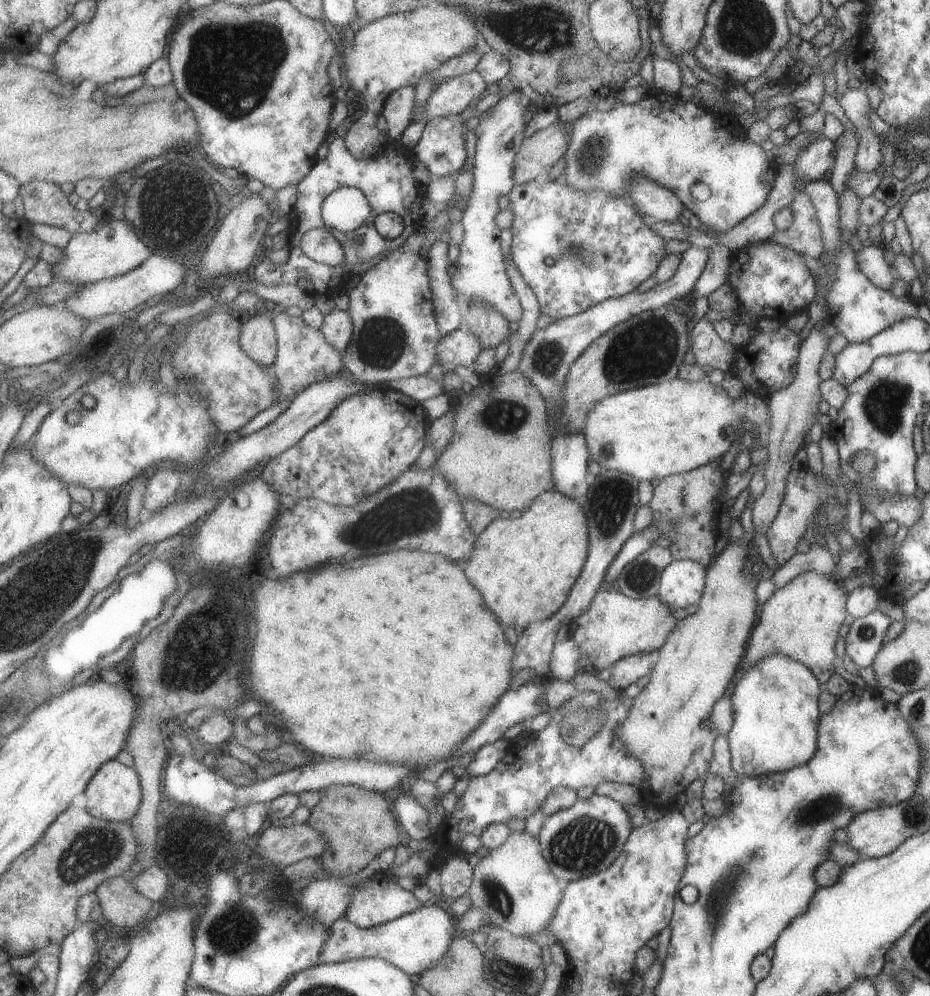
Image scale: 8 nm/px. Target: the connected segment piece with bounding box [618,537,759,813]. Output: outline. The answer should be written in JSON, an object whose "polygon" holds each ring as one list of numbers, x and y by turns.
{"polygon":[[745,537,740,542,729,542,720,552,720,556,709,564,704,594,697,602,698,610,678,620,666,644,656,651,650,681,633,699,627,720,618,730,620,740,627,744,627,751,637,757,646,770,646,778,640,786,646,805,654,806,665,813,675,806,678,795,684,794,691,782,697,778,705,778,714,760,714,740,719,732,710,720,712,706,732,687,749,644,749,636,756,624,756,586,759,580,756,576,746,576,744,564,748,558,750,544]]}

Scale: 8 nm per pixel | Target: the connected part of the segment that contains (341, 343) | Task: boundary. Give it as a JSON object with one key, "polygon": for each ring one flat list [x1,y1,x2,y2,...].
{"polygon":[[333,310,327,315,323,332,334,348,338,348,342,353,348,351,356,332,355,322,350,311]]}

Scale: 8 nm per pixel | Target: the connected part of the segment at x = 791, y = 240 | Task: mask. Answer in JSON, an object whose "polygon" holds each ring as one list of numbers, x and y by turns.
{"polygon":[[799,191,789,207,792,210,792,218,794,218,792,226,788,230,777,230,772,238,768,238,768,242,792,248,806,258,818,258,825,248,812,198,806,192]]}

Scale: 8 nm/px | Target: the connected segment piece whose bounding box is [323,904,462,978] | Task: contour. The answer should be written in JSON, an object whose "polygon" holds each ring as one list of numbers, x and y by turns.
{"polygon":[[425,906,410,915,400,917,381,926,362,928,347,916,332,926,332,938,323,952,323,964,343,963,356,959,376,957,386,959,417,978,427,970,436,968,448,954,456,936,462,935,458,919,442,906]]}

